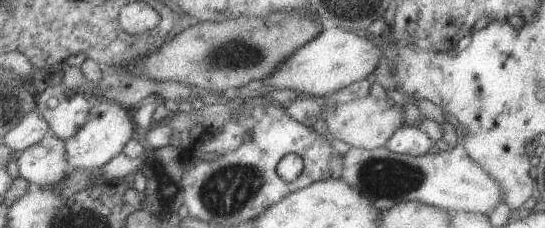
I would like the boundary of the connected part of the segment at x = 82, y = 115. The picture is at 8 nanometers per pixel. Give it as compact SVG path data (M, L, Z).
M66 84L54 86L38 95L41 114L50 122L52 133L64 141L77 136L89 122L92 102Z

